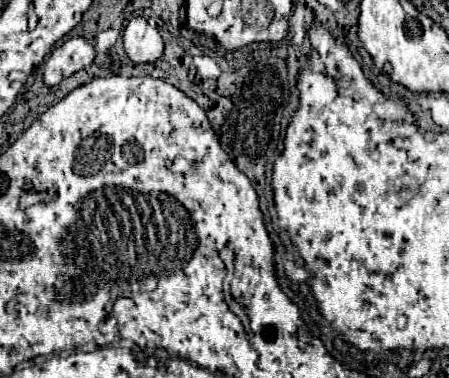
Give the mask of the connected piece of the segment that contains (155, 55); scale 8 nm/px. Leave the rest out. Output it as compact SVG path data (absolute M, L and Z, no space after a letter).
M143 16L133 18L127 24L127 28L123 32L123 42L127 48L127 56L133 62L141 62L141 64L155 62L163 54L161 34L157 32L157 28L149 26L149 22Z

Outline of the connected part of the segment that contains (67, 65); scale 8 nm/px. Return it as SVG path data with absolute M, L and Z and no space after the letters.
M83 36L65 40L45 62L43 82L47 86L57 86L63 78L79 72L81 68L87 68L93 64L97 52L89 40Z

